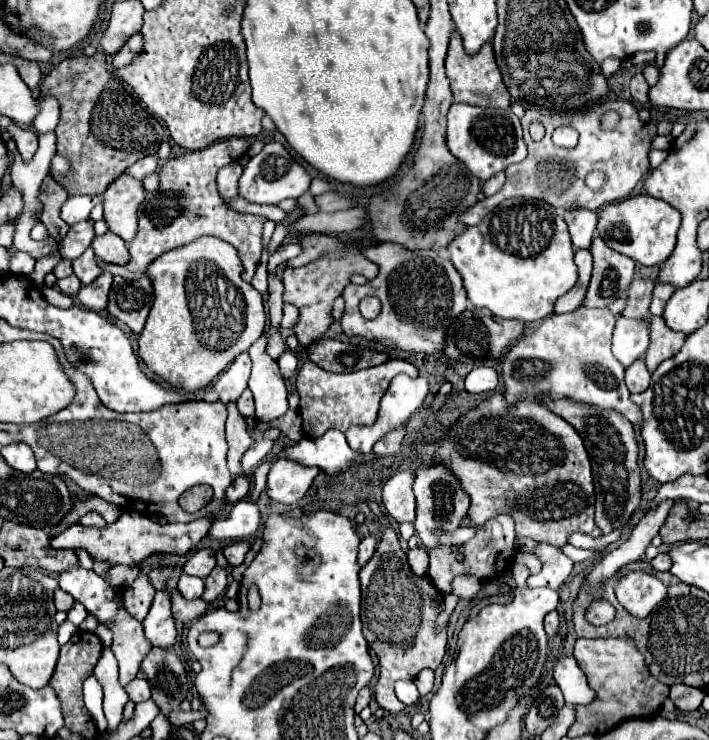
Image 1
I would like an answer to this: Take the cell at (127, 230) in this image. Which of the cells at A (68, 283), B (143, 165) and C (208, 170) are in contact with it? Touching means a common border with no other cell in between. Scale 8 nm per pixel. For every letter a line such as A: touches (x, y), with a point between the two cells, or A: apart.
A: apart
B: touches (133, 175)
C: touches (137, 218)

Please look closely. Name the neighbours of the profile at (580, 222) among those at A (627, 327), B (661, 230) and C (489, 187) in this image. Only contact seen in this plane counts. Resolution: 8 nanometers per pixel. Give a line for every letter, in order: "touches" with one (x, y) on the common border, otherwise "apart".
A: apart
B: touches (597, 222)
C: apart

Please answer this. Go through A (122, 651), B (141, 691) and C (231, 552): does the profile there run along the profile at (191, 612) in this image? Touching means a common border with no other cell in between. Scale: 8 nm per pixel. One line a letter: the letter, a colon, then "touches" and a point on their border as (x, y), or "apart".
A: apart
B: apart
C: apart

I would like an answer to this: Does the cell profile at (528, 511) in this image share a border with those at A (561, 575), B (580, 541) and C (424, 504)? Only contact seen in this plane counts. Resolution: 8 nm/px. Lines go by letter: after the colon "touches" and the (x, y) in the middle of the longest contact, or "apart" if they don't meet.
A: touches (550, 544)
B: touches (584, 533)
C: touches (458, 481)

